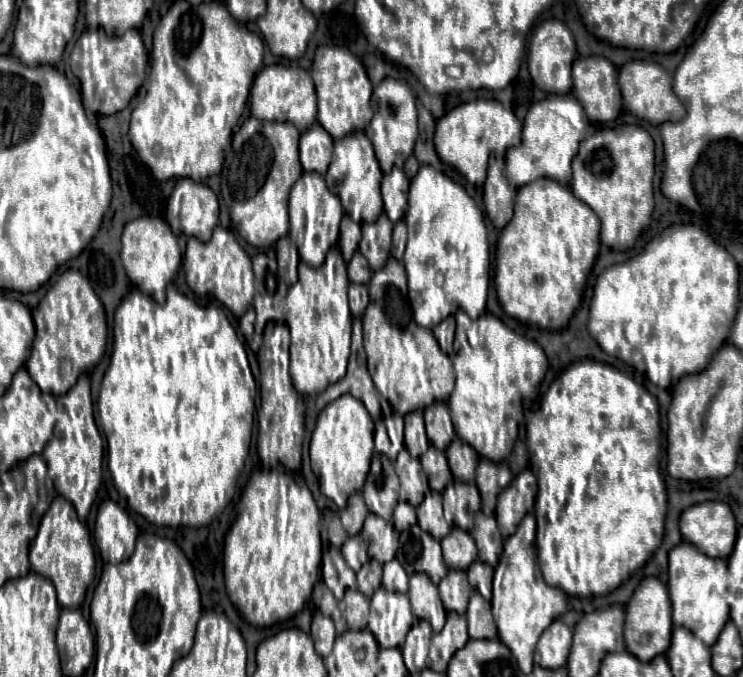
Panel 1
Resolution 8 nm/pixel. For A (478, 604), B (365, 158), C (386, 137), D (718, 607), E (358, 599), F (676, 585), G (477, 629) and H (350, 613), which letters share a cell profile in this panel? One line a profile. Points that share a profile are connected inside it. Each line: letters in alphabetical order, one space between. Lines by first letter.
A G
B
C
D F
E H

